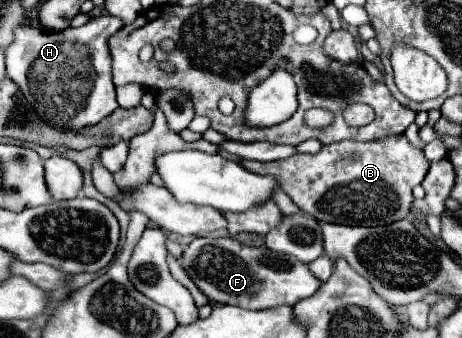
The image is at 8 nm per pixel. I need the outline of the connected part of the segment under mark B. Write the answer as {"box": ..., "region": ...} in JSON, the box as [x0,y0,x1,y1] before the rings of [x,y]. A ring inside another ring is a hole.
{"box":[242,135,430,225],"region":[[[404,135],[384,137],[378,141],[340,141],[324,145],[316,155],[292,155],[282,161],[242,161],[252,173],[280,177],[284,193],[308,215],[318,221],[340,225],[390,225],[406,219],[412,209],[412,190],[422,183],[430,161],[424,153],[408,143]],[[328,191],[328,199],[326,199]]]}

